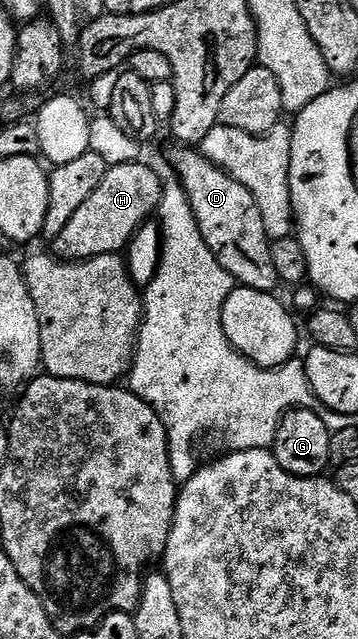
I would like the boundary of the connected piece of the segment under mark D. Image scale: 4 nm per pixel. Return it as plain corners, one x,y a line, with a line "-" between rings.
175,148
171,154
171,166
183,185
182,193
193,208
193,216
197,220
197,228
201,228
201,236
205,244
209,244
209,252
229,272
229,276
240,286
248,286
254,290
274,291
280,285
277,268
273,268
272,238
267,235
265,220
261,216
261,208
245,188
233,176
229,176
219,166
214,166
207,157
195,148

